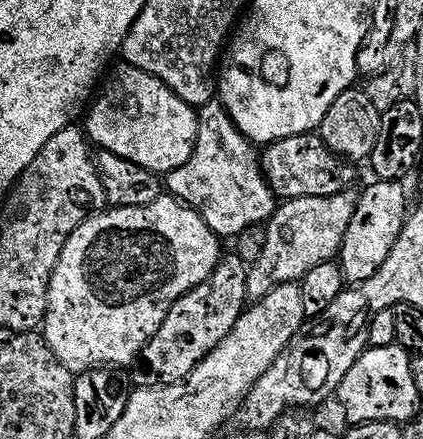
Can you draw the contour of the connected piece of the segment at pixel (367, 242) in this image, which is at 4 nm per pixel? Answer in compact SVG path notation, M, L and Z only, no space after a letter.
M376 180L373 183L373 186L361 196L360 202L358 198L355 203L348 231L344 234L344 243L338 251L338 265L349 283L361 284L382 268L391 248L398 240L401 226L406 221L406 199L400 182Z

